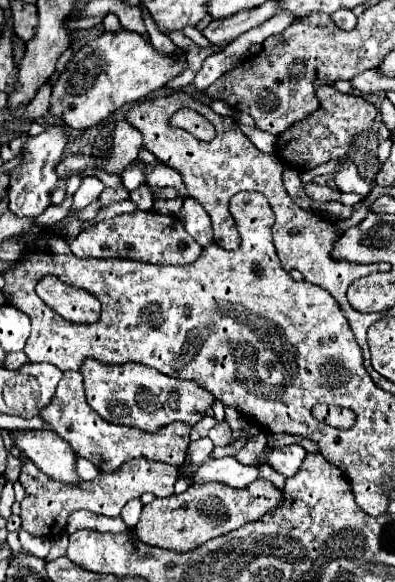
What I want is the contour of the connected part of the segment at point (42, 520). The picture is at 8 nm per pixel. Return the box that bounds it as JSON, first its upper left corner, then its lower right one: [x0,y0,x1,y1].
[20,458,178,538]

